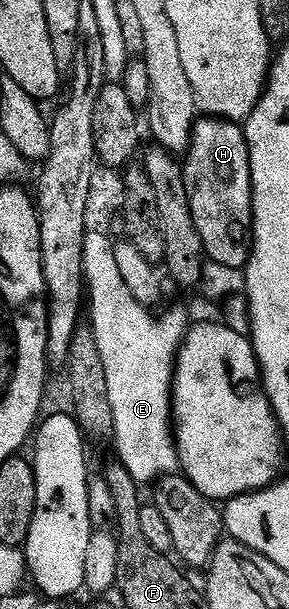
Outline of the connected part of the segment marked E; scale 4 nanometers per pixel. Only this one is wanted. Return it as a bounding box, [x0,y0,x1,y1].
[83,233,191,484]

